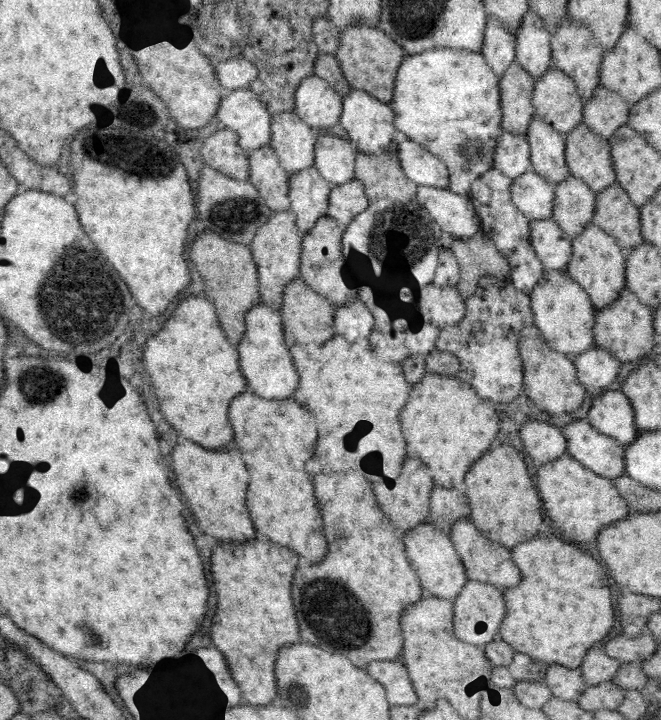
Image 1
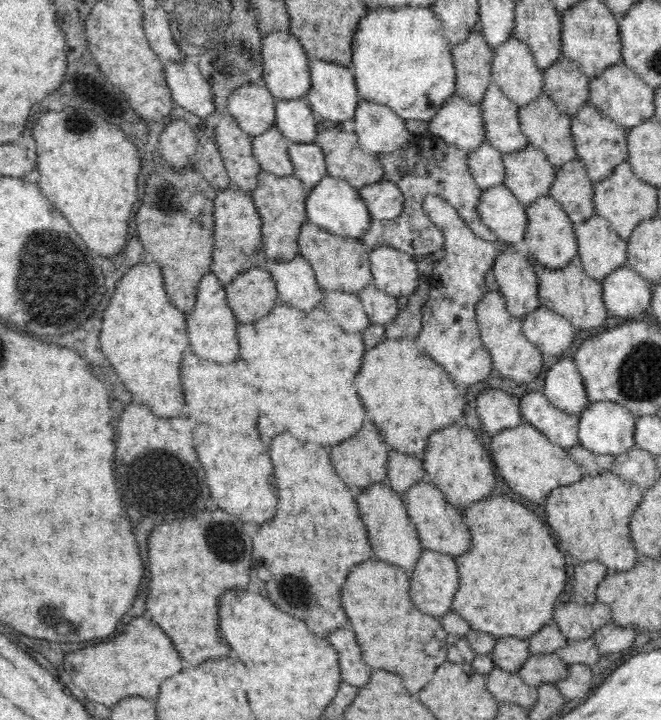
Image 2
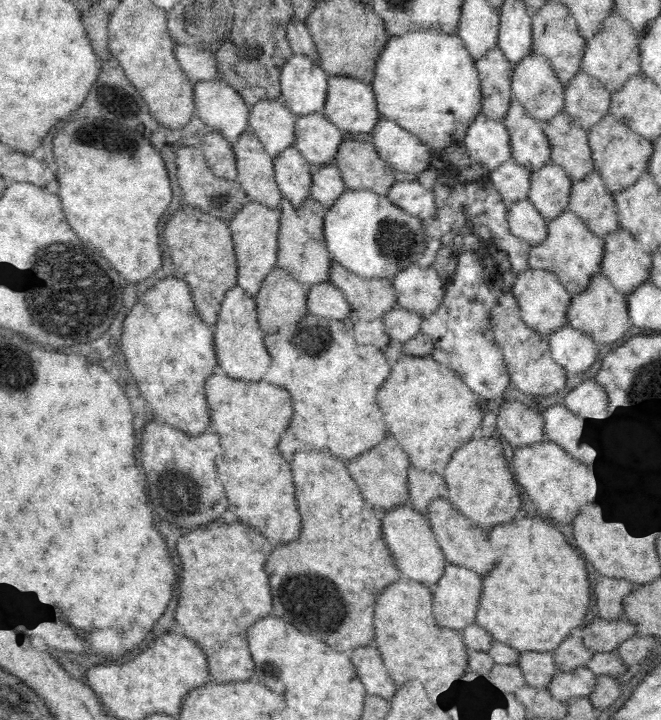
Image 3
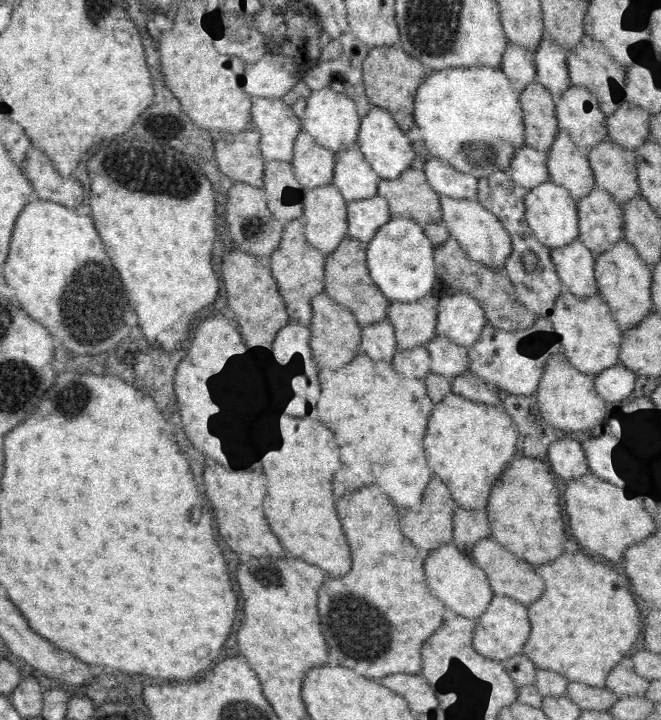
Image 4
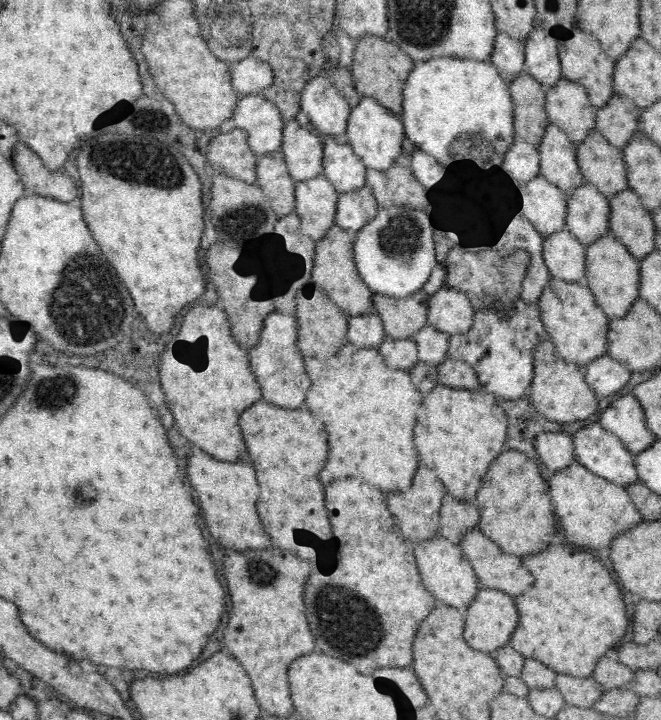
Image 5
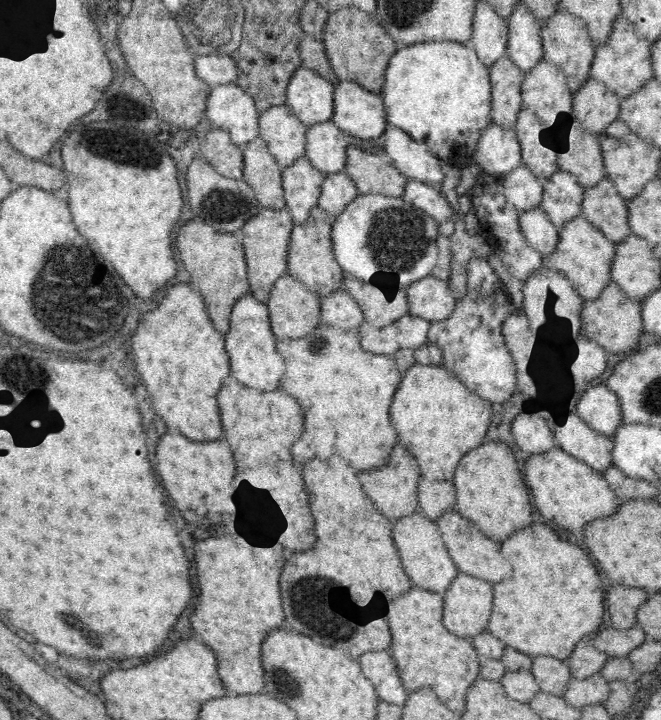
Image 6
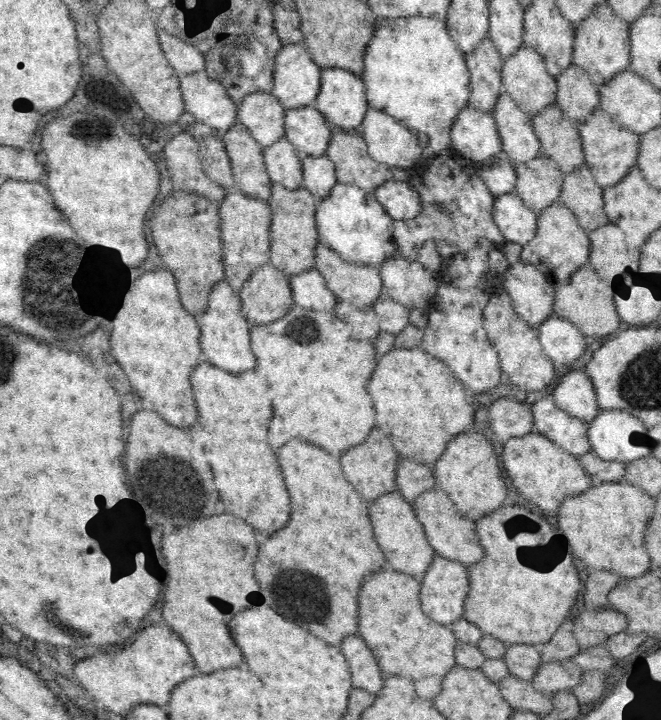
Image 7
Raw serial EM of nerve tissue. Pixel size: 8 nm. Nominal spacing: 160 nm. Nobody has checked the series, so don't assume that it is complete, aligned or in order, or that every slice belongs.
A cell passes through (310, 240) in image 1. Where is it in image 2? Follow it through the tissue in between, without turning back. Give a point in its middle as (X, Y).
(280, 201)

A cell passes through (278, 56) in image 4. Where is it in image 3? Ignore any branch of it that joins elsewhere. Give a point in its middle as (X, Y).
(199, 64)

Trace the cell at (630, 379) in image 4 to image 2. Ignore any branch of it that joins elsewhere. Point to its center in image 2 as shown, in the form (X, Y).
(552, 334)

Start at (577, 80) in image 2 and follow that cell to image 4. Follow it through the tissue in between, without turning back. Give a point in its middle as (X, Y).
(631, 127)

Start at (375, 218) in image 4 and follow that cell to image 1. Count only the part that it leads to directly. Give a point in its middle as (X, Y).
(346, 201)

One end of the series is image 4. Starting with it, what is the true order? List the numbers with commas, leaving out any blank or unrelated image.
4, 5, 1, 6, 3, 7, 2

